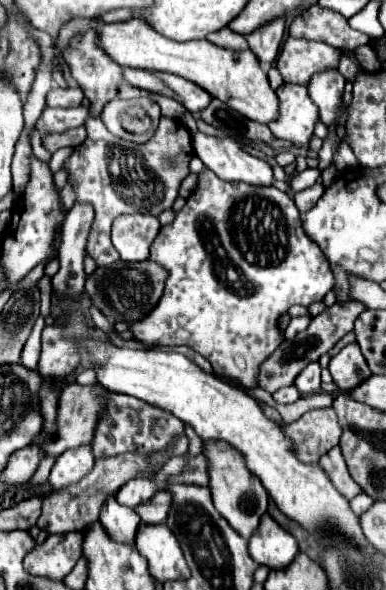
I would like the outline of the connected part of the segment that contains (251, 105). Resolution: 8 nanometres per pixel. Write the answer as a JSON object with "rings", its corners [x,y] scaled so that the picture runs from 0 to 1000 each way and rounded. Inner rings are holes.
{"rings":[[[355,31],[308,41],[262,41],[251,47],[251,58],[267,88],[319,115],[438,122],[453,129],[474,129],[479,136],[495,136],[526,153],[536,153],[552,166],[567,166],[619,193],[671,210],[697,210],[723,200],[723,166],[702,153],[692,125],[676,119],[671,102],[655,95],[655,88],[645,88],[645,81],[588,85],[547,75],[541,68],[500,71],[427,68],[427,61],[396,54],[396,47],[376,41],[376,34]]]}

